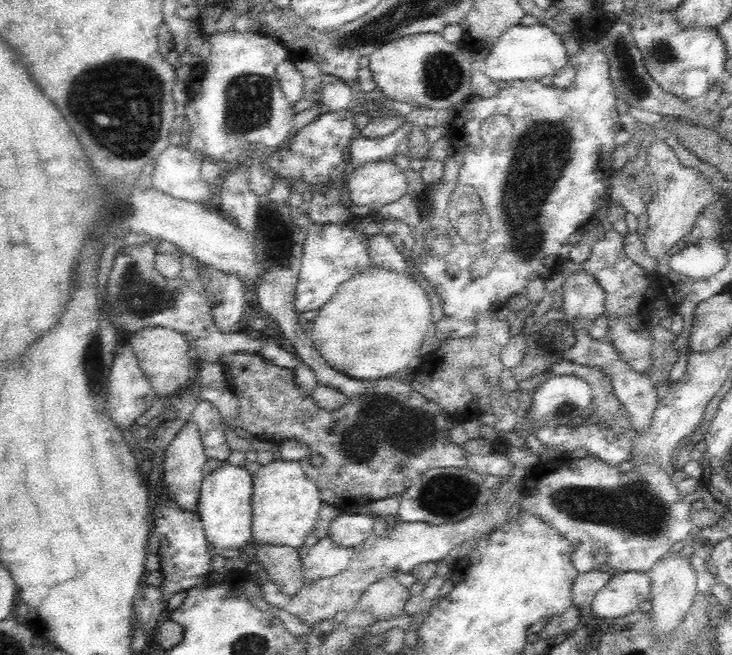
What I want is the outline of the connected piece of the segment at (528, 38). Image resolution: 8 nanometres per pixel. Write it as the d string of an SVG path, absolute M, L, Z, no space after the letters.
M523 21L511 26L499 36L490 51L482 56L485 61L485 74L490 80L506 82L517 80L540 80L544 76L552 76L568 62L566 48L560 35L548 26L538 22Z

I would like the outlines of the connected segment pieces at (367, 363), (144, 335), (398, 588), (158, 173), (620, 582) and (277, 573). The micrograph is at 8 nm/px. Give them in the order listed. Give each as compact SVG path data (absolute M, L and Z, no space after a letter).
M370 267L342 283L332 298L320 308L313 320L310 340L320 352L328 366L349 378L368 381L390 378L400 370L416 370L425 367L420 356L425 336L433 331L431 305L428 293L414 276L404 273Z
M145 327L132 334L128 345L136 355L144 377L150 382L158 397L171 395L185 385L193 383L190 375L194 365L188 358L190 346L184 334L170 328Z
M387 579L372 583L360 596L357 611L378 618L388 618L404 613L409 592L399 581Z
M168 145L157 156L151 181L154 189L177 199L209 206L214 189L200 177L202 158L184 146Z
M645 572L612 573L606 586L594 596L591 612L600 619L615 619L639 611L639 606L650 599L650 575Z
M254 544L250 548L259 557L269 580L275 582L282 593L294 596L306 582L298 549L269 544Z

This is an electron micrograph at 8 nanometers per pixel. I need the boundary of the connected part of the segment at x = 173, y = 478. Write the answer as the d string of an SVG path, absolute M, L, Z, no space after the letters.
M188 420L184 426L178 430L174 440L170 442L161 462L160 469L164 470L164 484L166 497L176 501L180 508L197 512L198 498L200 496L201 484L204 480L203 467L207 462L204 453L204 445L199 433L199 428L193 420Z

